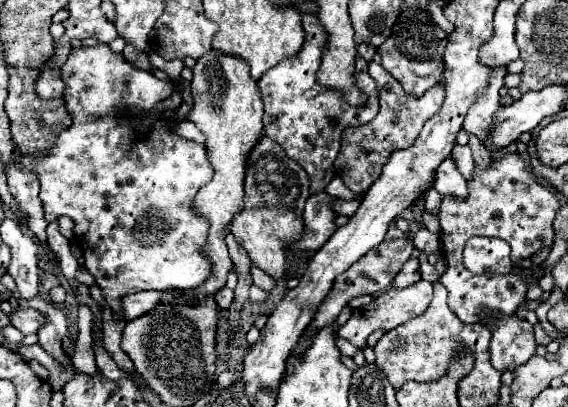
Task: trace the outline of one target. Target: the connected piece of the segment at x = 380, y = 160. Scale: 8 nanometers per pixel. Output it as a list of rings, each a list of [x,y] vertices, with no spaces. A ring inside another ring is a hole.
[[[376,61],[370,63],[370,77],[376,81],[380,91],[380,111],[374,121],[364,127],[348,127],[342,133],[340,157],[334,161],[336,175],[346,183],[346,187],[354,193],[366,193],[368,187],[380,177],[380,169],[396,149],[406,149],[418,137],[422,125],[442,107],[444,101],[444,83],[428,89],[424,95],[406,95],[402,85]]]

